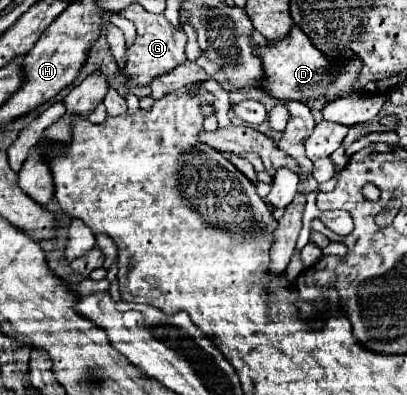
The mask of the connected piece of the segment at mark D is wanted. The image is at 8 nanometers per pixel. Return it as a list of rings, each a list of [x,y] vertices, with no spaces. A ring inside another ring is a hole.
[[[292,26],[290,34],[286,34],[286,38],[278,40],[278,42],[268,42],[266,46],[258,46],[258,50],[254,50],[254,54],[258,54],[258,58],[262,58],[262,82],[260,88],[276,100],[300,100],[304,104],[308,104],[310,108],[322,108],[326,102],[332,102],[338,96],[350,94],[352,92],[352,84],[354,78],[358,76],[358,68],[362,66],[362,62],[352,60],[352,62],[344,62],[340,64],[332,64],[328,62],[328,58],[318,52],[314,48],[314,44],[310,42],[310,38],[306,38],[306,34],[298,28]]]

